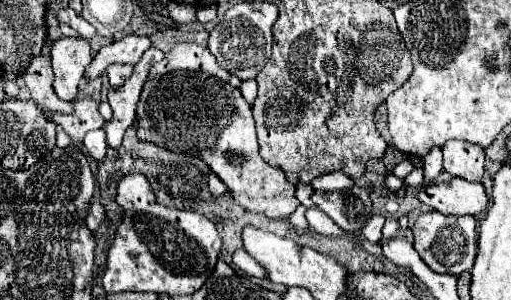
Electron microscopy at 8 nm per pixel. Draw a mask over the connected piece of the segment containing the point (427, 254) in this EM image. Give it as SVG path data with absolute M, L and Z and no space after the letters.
M425 212L417 218L417 222L411 226L411 232L415 236L415 250L419 252L421 260L433 270L433 272L445 272L459 276L465 270L471 270L475 262L475 218L473 216L443 216L441 212Z

